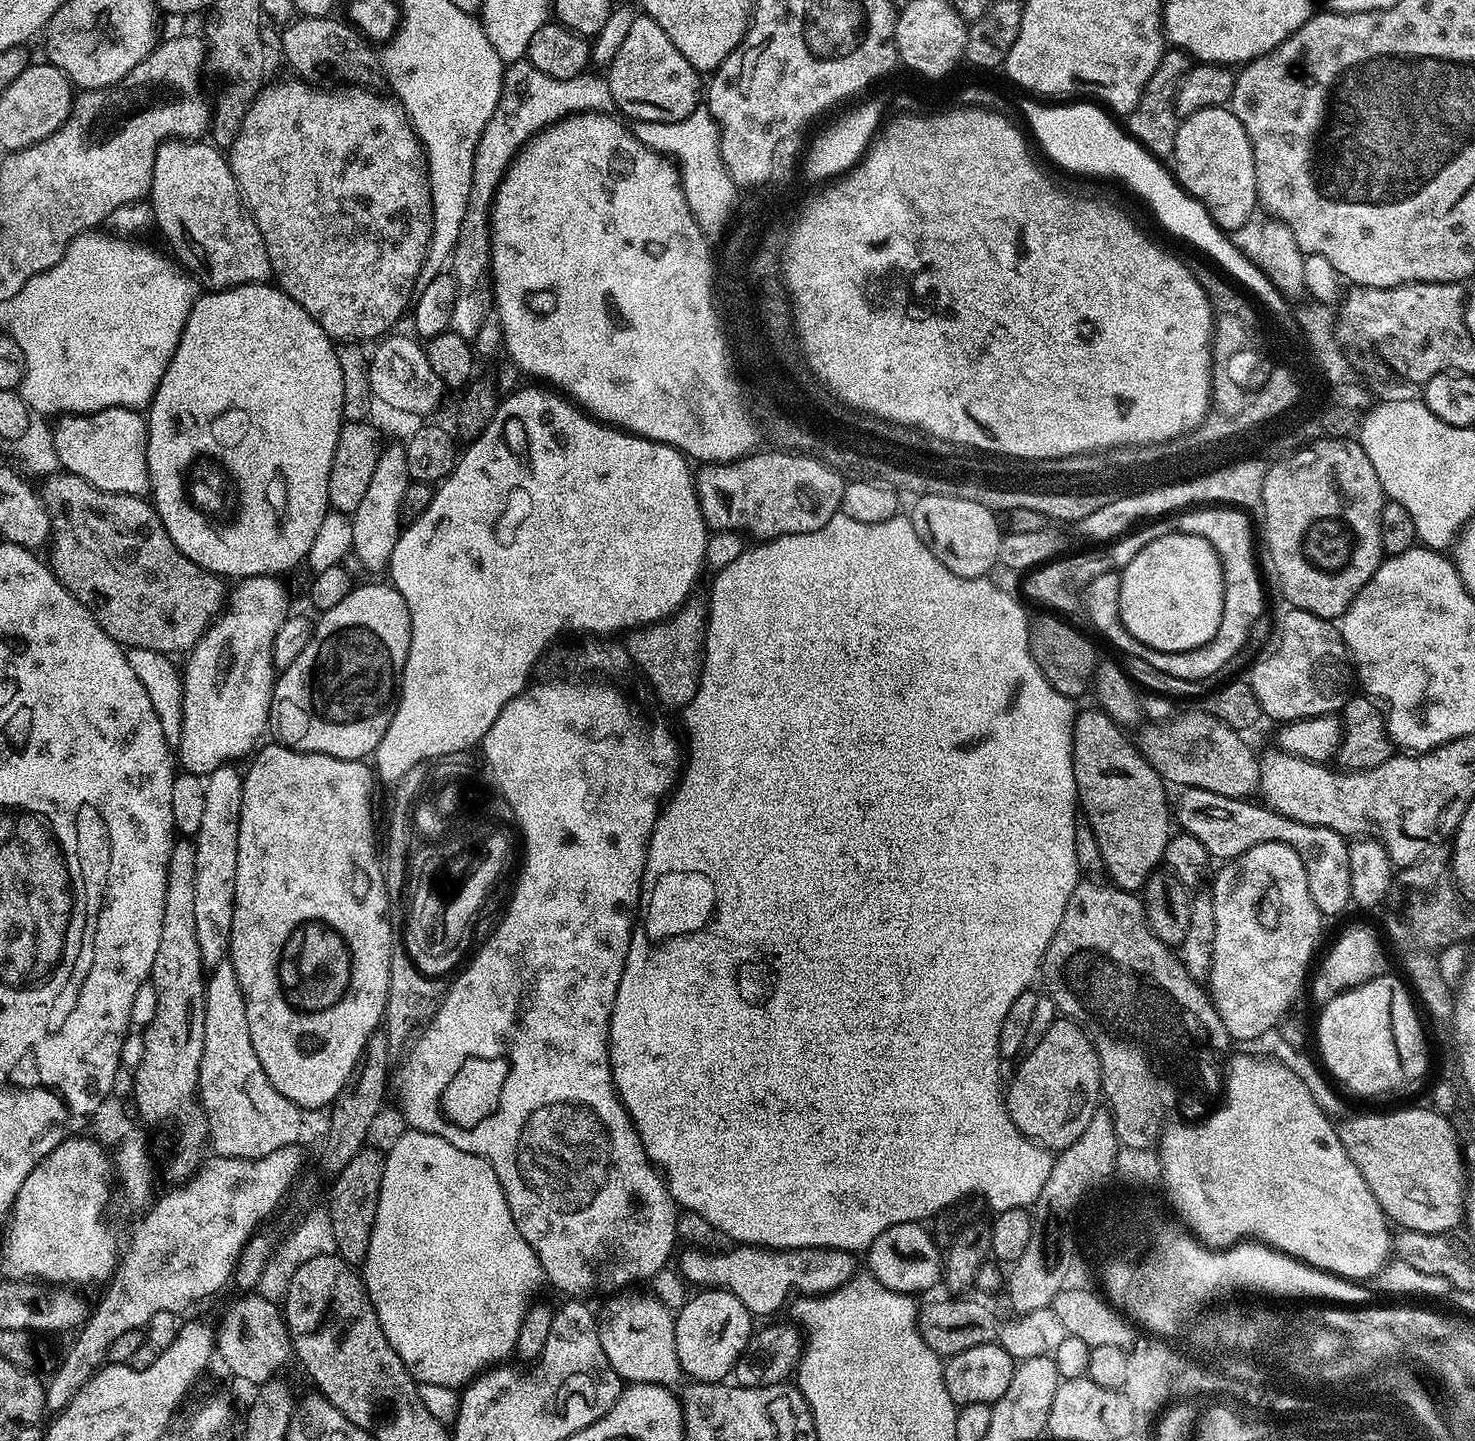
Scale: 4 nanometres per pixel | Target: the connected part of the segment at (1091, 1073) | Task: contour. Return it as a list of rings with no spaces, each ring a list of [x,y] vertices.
[[[1058,1018],[1052,1023],[1050,1030],[1042,1034],[1038,1046],[1027,1049],[1020,1062],[1012,1081],[1009,1084],[1007,1081],[1006,1084],[1006,1111],[1020,1135],[1049,1150],[1063,1150],[1078,1142],[1078,1138],[1082,1138],[1082,1130],[1086,1130],[1090,1118],[1094,1118],[1102,1104],[1098,1054],[1083,1028],[1073,1020]]]

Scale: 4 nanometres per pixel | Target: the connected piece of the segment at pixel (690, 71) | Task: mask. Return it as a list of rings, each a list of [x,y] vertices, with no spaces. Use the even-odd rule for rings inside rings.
[[[637,14],[630,30],[606,68],[612,103],[632,120],[645,120],[648,126],[686,118],[702,104],[702,76],[684,55],[666,38],[666,30],[654,18]]]

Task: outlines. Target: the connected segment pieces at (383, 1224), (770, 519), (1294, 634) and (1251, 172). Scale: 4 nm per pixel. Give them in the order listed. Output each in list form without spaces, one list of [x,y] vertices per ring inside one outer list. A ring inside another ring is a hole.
[[[405,1130],[394,1146],[384,1156],[384,1173],[382,1174],[382,1190],[378,1198],[378,1214],[374,1222],[374,1230],[370,1234],[370,1246],[362,1265],[364,1289],[368,1291],[370,1302],[378,1314],[378,1322],[382,1326],[382,1334],[386,1334],[386,1342],[394,1346],[398,1358],[412,1375],[412,1379],[421,1385],[433,1384],[436,1388],[456,1388],[467,1385],[468,1381],[489,1366],[499,1365],[513,1355],[520,1329],[520,1320],[524,1317],[524,1309],[532,1283],[541,1279],[540,1260],[534,1250],[518,1234],[518,1226],[510,1214],[510,1206],[504,1197],[502,1186],[498,1182],[498,1174],[494,1174],[494,1166],[480,1156],[470,1154],[466,1150],[458,1150],[458,1146],[450,1146],[446,1138],[438,1138],[434,1134]]]
[[[781,450],[765,451],[750,454],[731,464],[706,464],[695,473],[696,497],[700,500],[700,509],[708,521],[709,529],[741,530],[760,536],[756,538],[766,541],[775,536],[813,532],[826,526],[830,518],[838,515],[846,483],[845,477],[839,471],[808,455]]]
[[[1289,607],[1287,611],[1277,622],[1268,649],[1252,664],[1250,683],[1261,713],[1275,722],[1339,713],[1350,696],[1350,657],[1337,625],[1301,608]]]
[[[1227,107],[1198,110],[1183,117],[1176,125],[1171,159],[1176,160],[1177,183],[1208,208],[1210,218],[1224,232],[1235,234],[1258,208],[1252,143],[1242,122]]]

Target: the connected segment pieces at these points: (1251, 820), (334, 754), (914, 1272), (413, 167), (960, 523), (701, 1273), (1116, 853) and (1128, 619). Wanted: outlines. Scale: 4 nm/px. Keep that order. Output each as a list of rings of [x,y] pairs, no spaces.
[[[1185,788],[1179,794],[1181,796],[1174,800],[1175,823],[1177,820],[1183,831],[1198,838],[1198,842],[1206,846],[1209,857],[1216,859],[1217,856],[1220,862],[1227,862],[1250,850],[1250,846],[1266,842],[1285,844],[1302,858],[1310,885],[1310,898],[1314,898],[1314,906],[1318,906],[1321,917],[1340,916],[1344,907],[1352,904],[1349,841],[1334,830],[1286,818],[1263,803],[1251,804],[1253,801],[1248,798],[1235,800],[1201,788]]]
[[[384,582],[384,584],[364,584],[361,588],[360,585],[353,587],[352,592],[346,594],[342,602],[338,602],[338,606],[326,610],[319,619],[320,621],[318,619],[315,621],[310,642],[306,642],[306,650],[302,650],[302,654],[298,654],[298,658],[294,658],[294,662],[290,662],[290,666],[275,677],[270,709],[274,717],[274,728],[276,724],[276,732],[280,735],[277,736],[279,743],[285,744],[287,748],[292,748],[296,752],[326,754],[330,758],[342,758],[343,760],[364,760],[375,753],[378,742],[382,742],[382,734],[386,734],[386,726],[390,726],[392,721],[392,710],[396,707],[398,699],[398,685],[401,676],[404,675],[406,658],[410,650],[410,638],[412,637],[410,610],[406,606],[406,598],[402,598],[399,590],[392,587],[391,583]]]
[[[923,1223],[890,1226],[872,1244],[866,1253],[867,1271],[877,1280],[884,1281],[886,1287],[895,1292],[917,1294],[927,1288],[939,1285],[942,1280],[942,1252],[936,1249],[934,1241],[928,1237]]]
[[[291,78],[285,84],[269,83],[267,87],[256,93],[256,99],[248,107],[244,119],[240,122],[240,130],[235,140],[231,141],[226,159],[232,168],[234,178],[244,196],[244,202],[251,212],[258,230],[268,247],[270,262],[274,273],[275,283],[328,336],[336,342],[369,342],[391,333],[392,328],[400,320],[400,315],[409,311],[416,292],[416,279],[428,257],[428,243],[432,237],[432,199],[428,185],[428,159],[424,156],[424,148],[404,107],[395,99],[383,100],[375,96],[372,90],[364,86],[344,86],[341,92],[323,92],[320,86],[313,86],[299,78]]]
[[[917,495],[910,519],[918,538],[922,538],[925,546],[932,551],[934,558],[942,562],[954,574],[962,578],[984,578],[989,575],[992,567],[996,568],[999,558],[999,544],[1002,537],[1002,529],[998,521],[997,513],[978,502],[966,501],[964,498]]]
[[[751,1244],[728,1247],[732,1248],[725,1252],[708,1252],[712,1250],[707,1247],[685,1247],[678,1271],[689,1285],[697,1284],[697,1289],[720,1288],[734,1294],[756,1318],[778,1311],[795,1288],[800,1294],[832,1292],[858,1272],[857,1257],[853,1253],[833,1248],[762,1248]]]
[[[1095,710],[1096,712],[1081,711],[1076,717],[1076,725],[1072,727],[1072,765],[1074,766],[1074,778],[1076,779],[1076,794],[1078,797],[1078,808],[1082,813],[1083,819],[1094,830],[1094,838],[1098,842],[1098,850],[1104,859],[1104,867],[1107,875],[1110,877],[1111,883],[1115,887],[1124,889],[1125,892],[1139,893],[1143,889],[1147,880],[1151,878],[1152,874],[1161,867],[1164,851],[1168,845],[1168,838],[1170,829],[1168,829],[1168,820],[1170,824],[1170,796],[1164,793],[1166,789],[1165,781],[1160,779],[1160,775],[1152,769],[1152,764],[1145,756],[1140,754],[1139,747],[1135,743],[1132,744],[1124,737],[1125,729],[1121,725],[1114,723],[1109,716],[1102,710]]]
[[[1171,532],[1169,536],[1150,542],[1137,554],[1120,577],[1120,621],[1138,642],[1159,652],[1185,652],[1201,648],[1214,634],[1218,634],[1218,622],[1222,622],[1224,609],[1224,575],[1218,554],[1206,538],[1191,536],[1185,532]]]

